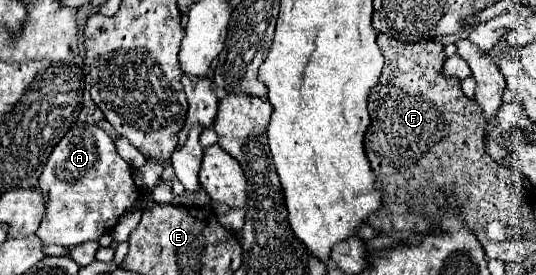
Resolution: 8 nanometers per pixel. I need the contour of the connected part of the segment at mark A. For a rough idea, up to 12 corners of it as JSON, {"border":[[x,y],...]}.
{"border":[[73,125],[39,177],[45,245],[109,233],[141,197],[97,125]]}

